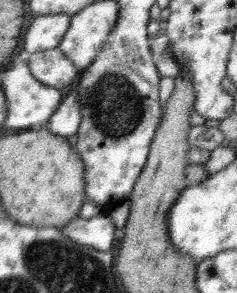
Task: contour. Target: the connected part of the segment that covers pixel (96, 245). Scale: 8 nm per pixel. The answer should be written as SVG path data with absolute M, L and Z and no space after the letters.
M100 214L91 219L78 216L62 229L73 241L102 252L111 251L115 241L115 225L109 215Z

